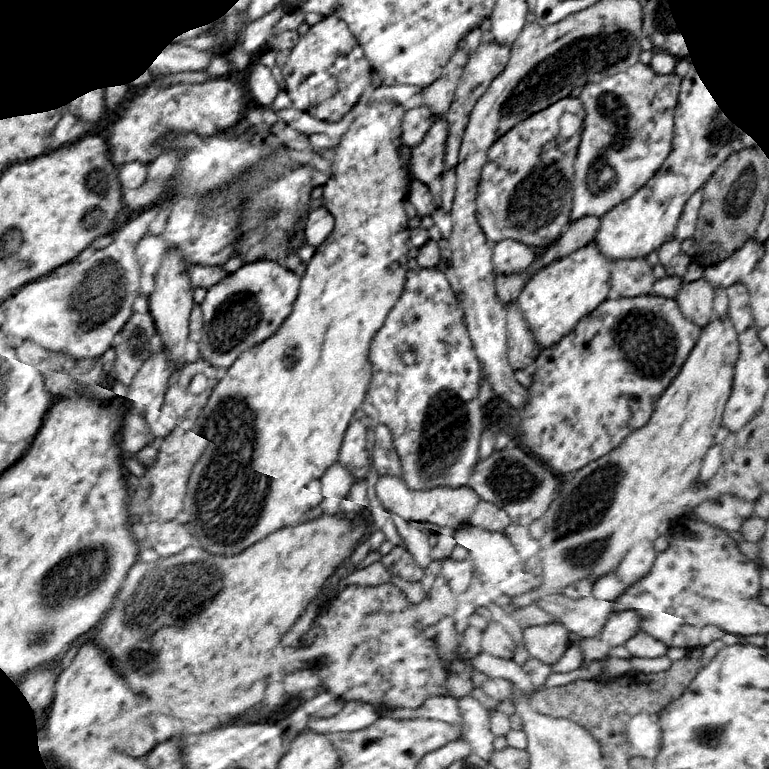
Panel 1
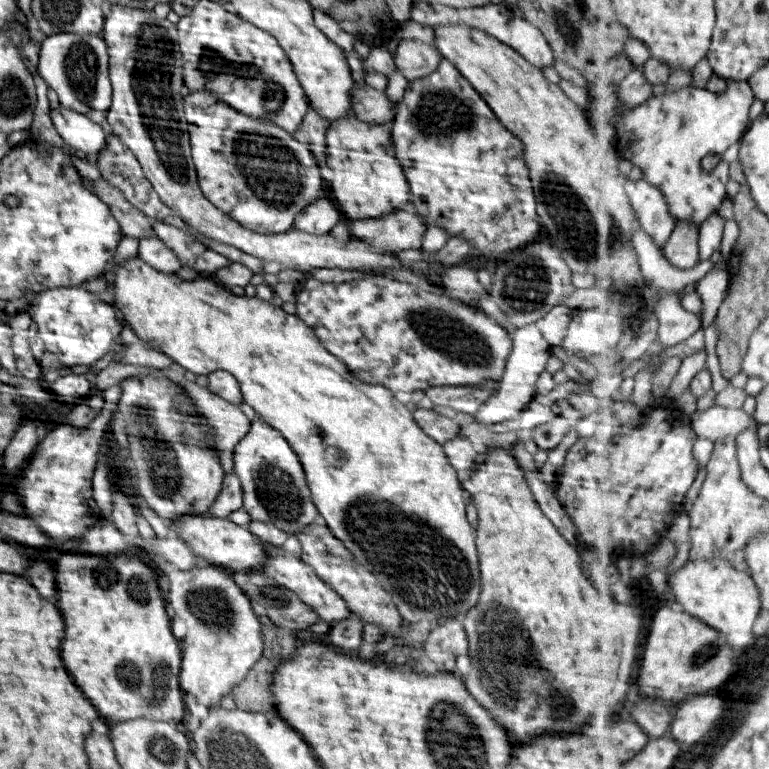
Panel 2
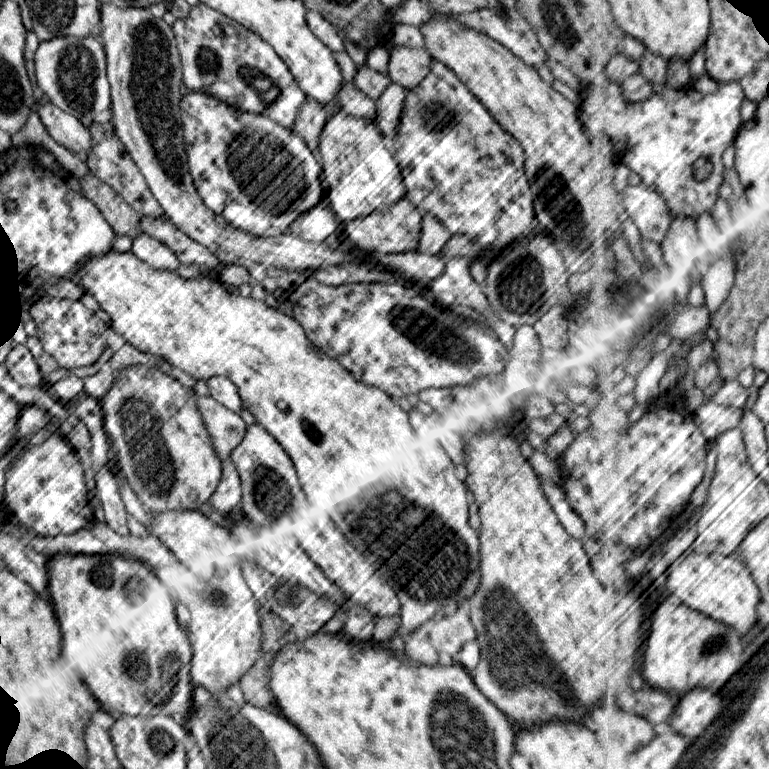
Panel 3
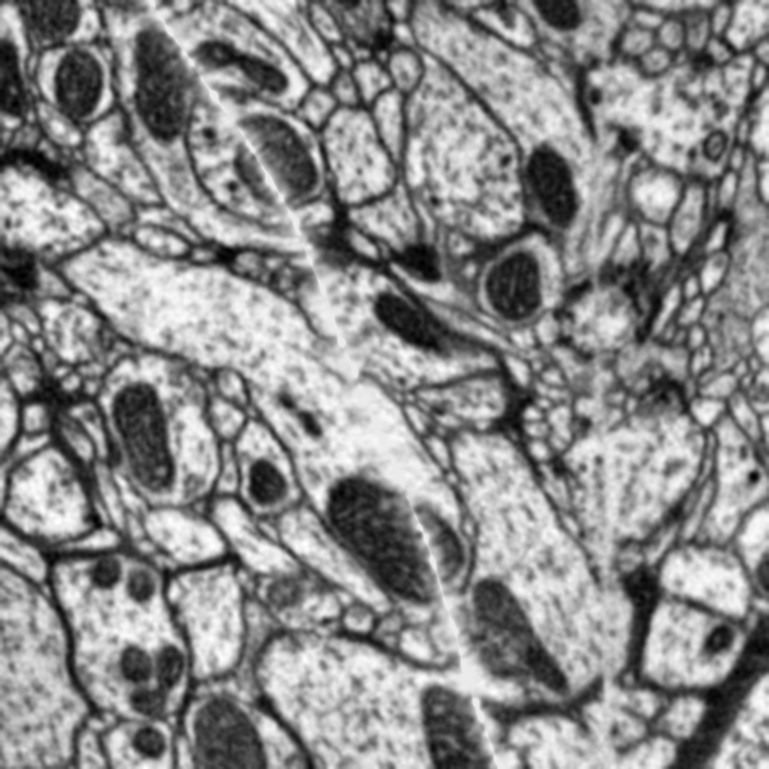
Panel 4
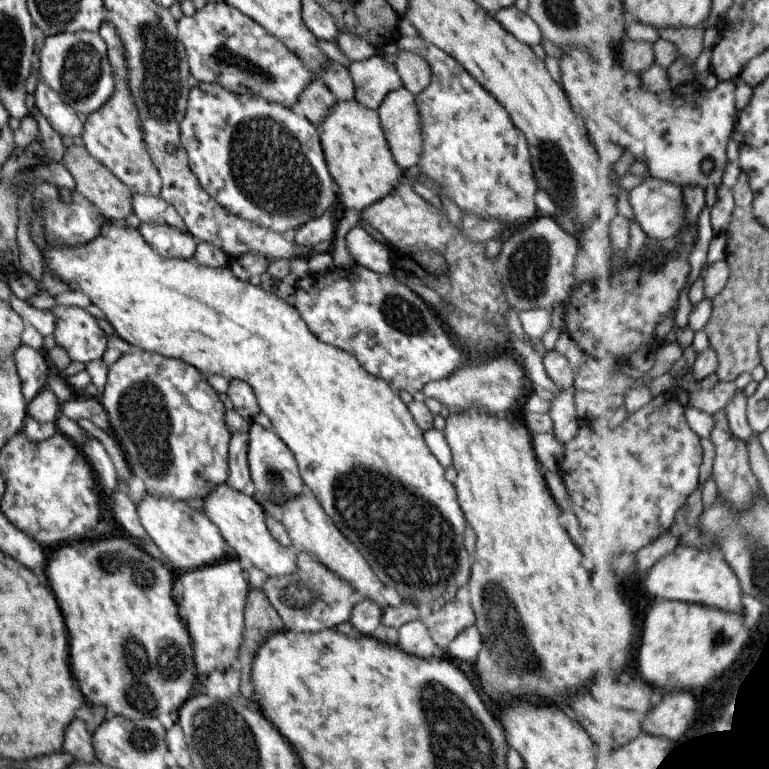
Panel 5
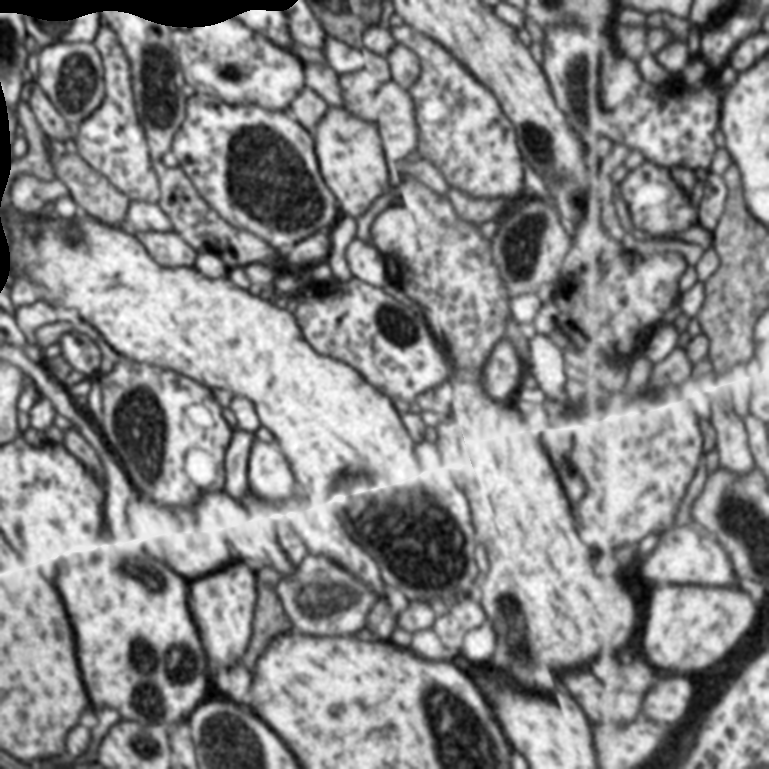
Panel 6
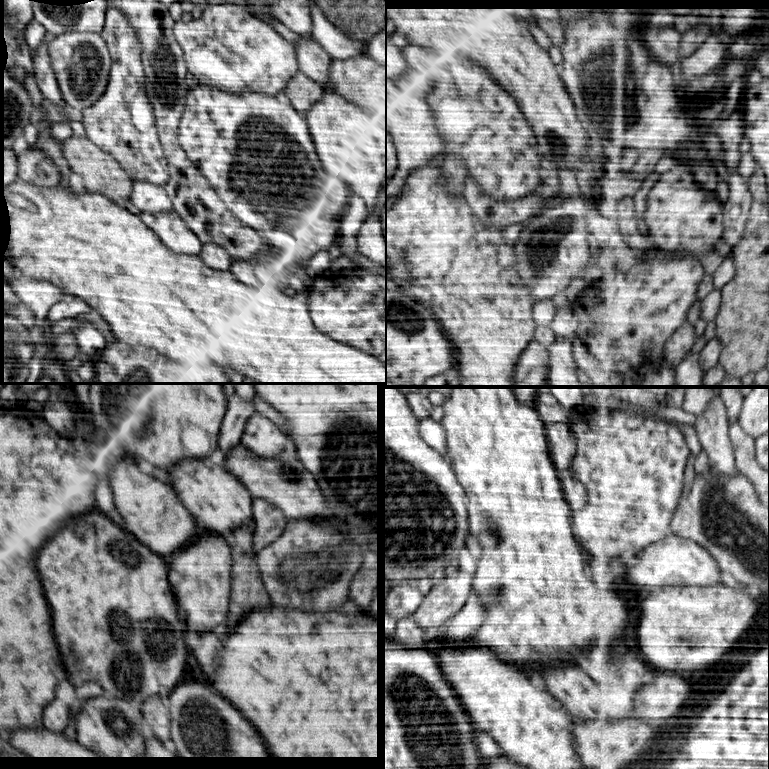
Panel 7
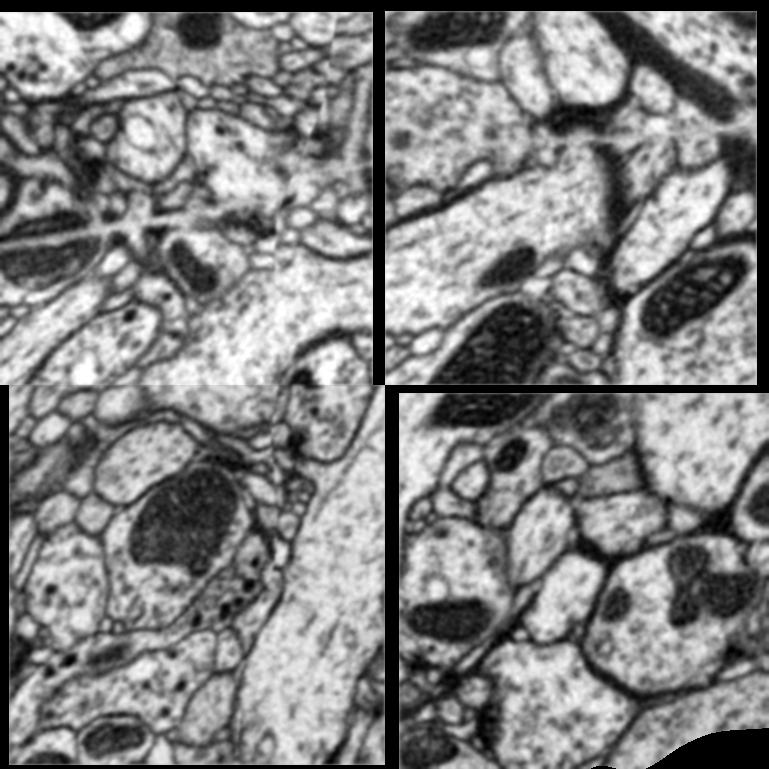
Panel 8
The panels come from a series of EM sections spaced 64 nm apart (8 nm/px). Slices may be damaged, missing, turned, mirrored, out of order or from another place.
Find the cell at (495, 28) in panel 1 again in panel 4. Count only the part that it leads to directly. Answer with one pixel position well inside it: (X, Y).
(57, 127)

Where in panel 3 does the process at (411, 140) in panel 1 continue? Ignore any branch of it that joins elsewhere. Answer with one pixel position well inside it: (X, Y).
(152, 251)

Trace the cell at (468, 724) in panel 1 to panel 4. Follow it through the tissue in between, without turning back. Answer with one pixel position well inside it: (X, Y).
(706, 411)

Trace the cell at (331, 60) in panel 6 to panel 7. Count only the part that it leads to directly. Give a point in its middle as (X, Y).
(339, 47)

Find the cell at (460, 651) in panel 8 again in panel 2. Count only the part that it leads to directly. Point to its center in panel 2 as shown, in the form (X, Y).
(176, 473)

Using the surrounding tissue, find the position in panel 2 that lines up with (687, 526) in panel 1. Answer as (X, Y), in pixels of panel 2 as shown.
(627, 140)

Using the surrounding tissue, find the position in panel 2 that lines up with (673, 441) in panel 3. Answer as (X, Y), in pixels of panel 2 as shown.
(668, 444)

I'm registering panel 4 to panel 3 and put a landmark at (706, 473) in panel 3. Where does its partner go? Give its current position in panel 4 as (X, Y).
(703, 462)

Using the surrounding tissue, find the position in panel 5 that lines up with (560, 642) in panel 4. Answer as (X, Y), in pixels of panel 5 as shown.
(560, 646)

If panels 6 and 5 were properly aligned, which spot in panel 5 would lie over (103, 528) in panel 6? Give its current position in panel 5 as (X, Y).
(106, 513)

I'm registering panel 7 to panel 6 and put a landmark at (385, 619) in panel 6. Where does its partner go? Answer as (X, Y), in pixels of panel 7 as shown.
(361, 593)

